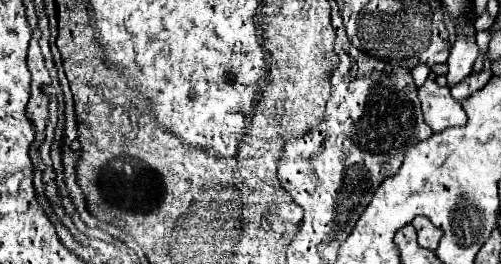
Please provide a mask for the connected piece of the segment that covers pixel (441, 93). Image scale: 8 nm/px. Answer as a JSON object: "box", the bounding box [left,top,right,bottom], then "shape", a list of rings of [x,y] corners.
{"box":[418,80,466,132],"shape":[[[426,80],[418,90],[418,98],[422,104],[424,122],[432,128],[432,132],[466,124],[466,112],[460,102],[452,98],[448,86],[438,86],[434,80]]]}

